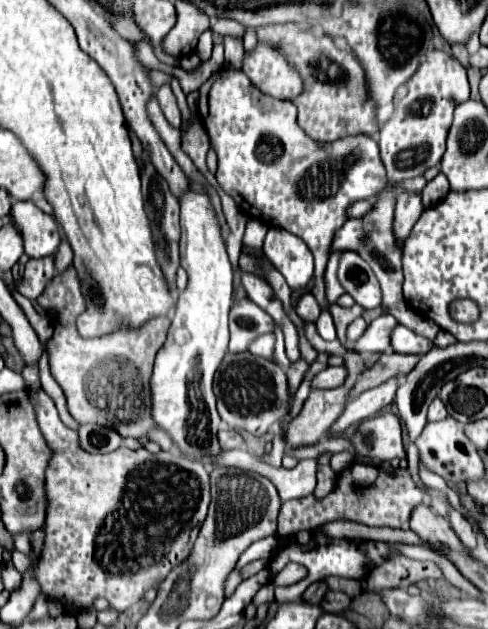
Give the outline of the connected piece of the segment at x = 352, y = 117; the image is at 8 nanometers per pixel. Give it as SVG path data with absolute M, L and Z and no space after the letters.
M296 23L268 25L256 29L258 43L268 43L300 71L304 77L304 91L292 99L298 109L298 125L316 139L318 143L332 143L348 135L368 135L372 137L378 131L374 103L366 95L364 71L356 57L346 51L340 51L334 41L326 35L316 37L310 31L296 29Z

